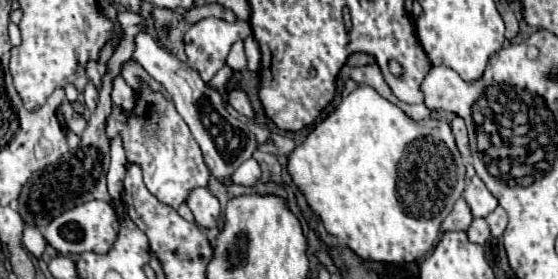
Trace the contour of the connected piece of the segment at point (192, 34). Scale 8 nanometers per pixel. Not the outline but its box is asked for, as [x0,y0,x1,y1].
[184,17,248,83]

